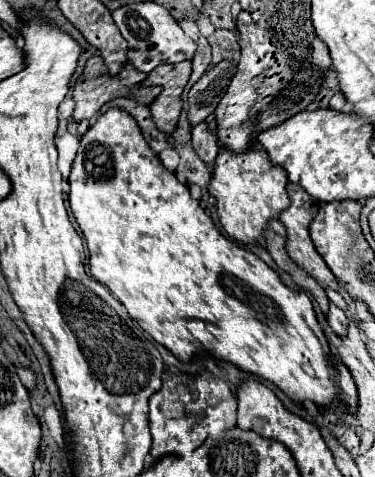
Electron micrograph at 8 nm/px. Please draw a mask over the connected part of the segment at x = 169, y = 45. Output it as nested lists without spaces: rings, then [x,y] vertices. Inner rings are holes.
[[[139,2],[139,4],[127,4],[113,12],[113,20],[117,28],[121,30],[121,36],[129,42],[127,58],[129,64],[135,70],[141,70],[143,74],[153,72],[159,64],[177,64],[183,60],[191,60],[197,44],[181,30],[177,20],[159,4],[155,2]]]

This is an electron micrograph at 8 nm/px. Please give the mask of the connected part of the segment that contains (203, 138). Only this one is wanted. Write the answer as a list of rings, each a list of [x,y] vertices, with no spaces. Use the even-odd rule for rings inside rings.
[[[207,122],[195,124],[191,128],[191,140],[193,140],[195,152],[203,158],[203,162],[213,166],[215,164],[215,156],[219,152],[219,144],[217,144],[217,136],[207,128]]]

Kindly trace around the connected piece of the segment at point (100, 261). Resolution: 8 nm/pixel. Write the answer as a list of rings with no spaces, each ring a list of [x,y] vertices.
[[[115,108],[115,110],[107,110],[103,116],[99,116],[99,120],[85,132],[85,136],[81,136],[79,140],[79,150],[77,150],[77,156],[73,160],[73,168],[71,168],[71,176],[69,176],[69,208],[71,208],[71,216],[75,218],[77,226],[79,226],[79,232],[81,236],[85,238],[87,242],[87,248],[89,248],[89,270],[91,270],[91,276],[97,278],[103,286],[107,286],[117,298],[119,302],[127,308],[129,316],[161,346],[165,346],[175,358],[179,358],[181,362],[189,362],[195,354],[197,354],[197,348],[203,348],[207,352],[211,352],[215,358],[219,360],[225,360],[225,362],[231,362],[233,366],[237,366],[241,372],[249,372],[249,374],[255,374],[259,378],[265,378],[269,382],[273,382],[277,388],[281,388],[289,398],[291,402],[295,404],[303,404],[305,400],[313,402],[315,406],[319,408],[331,408],[335,398],[341,400],[343,404],[347,404],[347,408],[351,408],[353,412],[357,410],[357,386],[355,386],[355,380],[351,378],[351,372],[347,370],[347,366],[341,362],[339,356],[335,356],[331,350],[329,350],[329,340],[327,336],[323,334],[319,322],[317,322],[317,316],[315,316],[315,310],[313,310],[313,304],[309,300],[309,296],[305,292],[295,292],[291,288],[287,288],[279,274],[275,270],[271,270],[257,254],[245,250],[243,246],[235,244],[235,242],[229,242],[225,236],[221,236],[221,232],[215,228],[213,220],[209,218],[209,214],[201,208],[201,204],[191,198],[189,194],[189,188],[185,184],[179,184],[175,174],[169,172],[157,158],[157,154],[147,146],[145,138],[141,136],[141,130],[139,126],[133,122],[133,118]]]

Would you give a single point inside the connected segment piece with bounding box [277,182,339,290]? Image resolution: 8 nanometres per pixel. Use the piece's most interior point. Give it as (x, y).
(296, 219)

